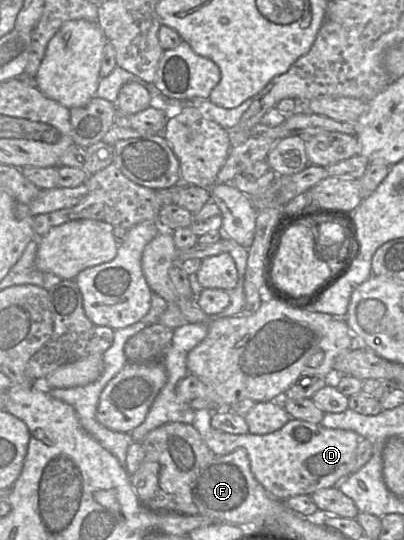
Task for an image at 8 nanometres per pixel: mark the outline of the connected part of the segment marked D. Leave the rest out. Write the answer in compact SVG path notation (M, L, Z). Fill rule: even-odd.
M291 418L282 428L269 434L235 435L212 428L203 440L215 455L227 455L237 448L245 449L255 479L271 496L286 501L293 496L311 496L317 490L337 486L352 474L359 438L350 430L325 428Z

